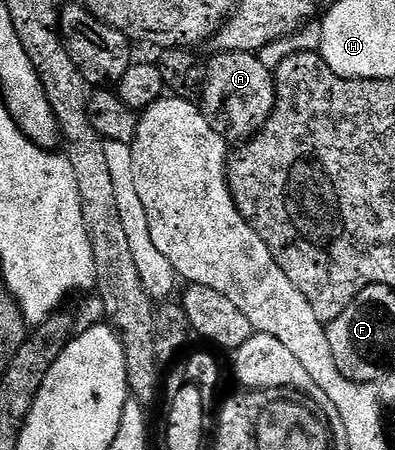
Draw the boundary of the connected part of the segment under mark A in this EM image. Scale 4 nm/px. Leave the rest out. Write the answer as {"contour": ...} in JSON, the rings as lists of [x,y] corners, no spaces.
{"contour":[[[216,52],[213,58],[207,59],[206,80],[202,95],[202,109],[210,128],[218,132],[225,140],[232,144],[239,144],[256,133],[270,120],[276,103],[276,79],[273,71],[266,64],[262,64],[259,53],[246,52]]]}

